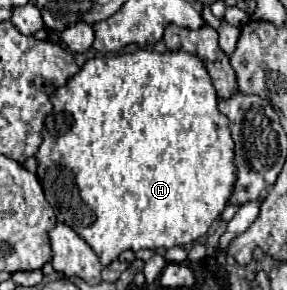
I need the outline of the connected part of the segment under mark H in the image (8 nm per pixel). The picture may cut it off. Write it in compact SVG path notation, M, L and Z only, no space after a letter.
M136 50L132 54L108 54L108 56L96 56L90 58L82 70L72 76L66 86L52 90L52 114L44 120L44 134L42 144L36 152L38 158L38 170L36 176L44 188L48 204L54 208L58 222L68 224L72 230L76 230L88 246L96 252L102 266L108 266L114 262L120 252L124 250L142 250L142 248L172 248L172 246L188 246L202 238L212 222L224 212L230 194L234 192L234 178L236 178L236 166L234 166L234 140L230 138L230 122L228 118L218 110L216 106L218 96L212 86L212 80L202 64L202 60L190 52L176 50L176 52L150 52L150 50Z

